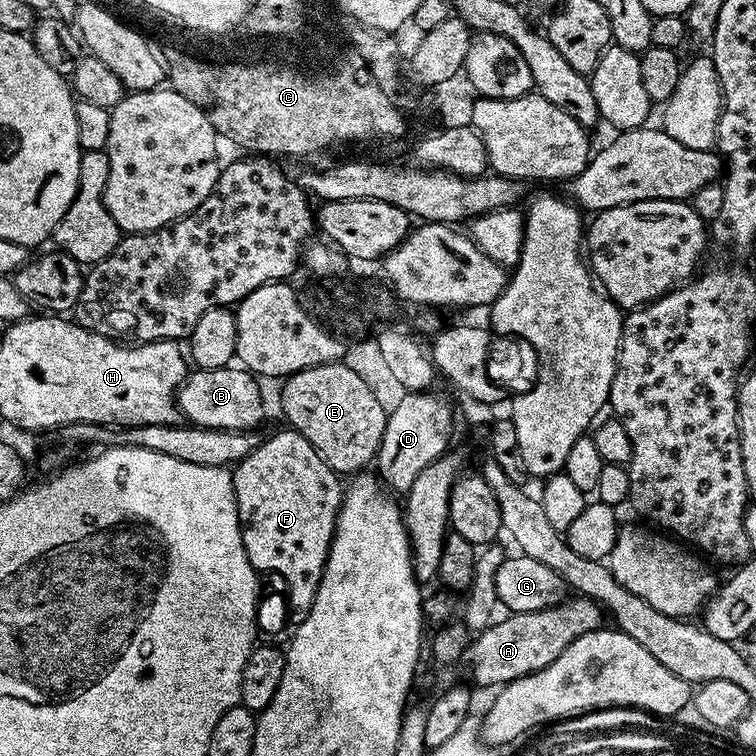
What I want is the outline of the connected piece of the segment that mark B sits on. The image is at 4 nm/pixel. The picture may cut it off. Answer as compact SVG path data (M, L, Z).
M243 366L193 371L178 389L183 419L197 428L216 428L219 432L256 430L264 416L264 396L259 383Z

